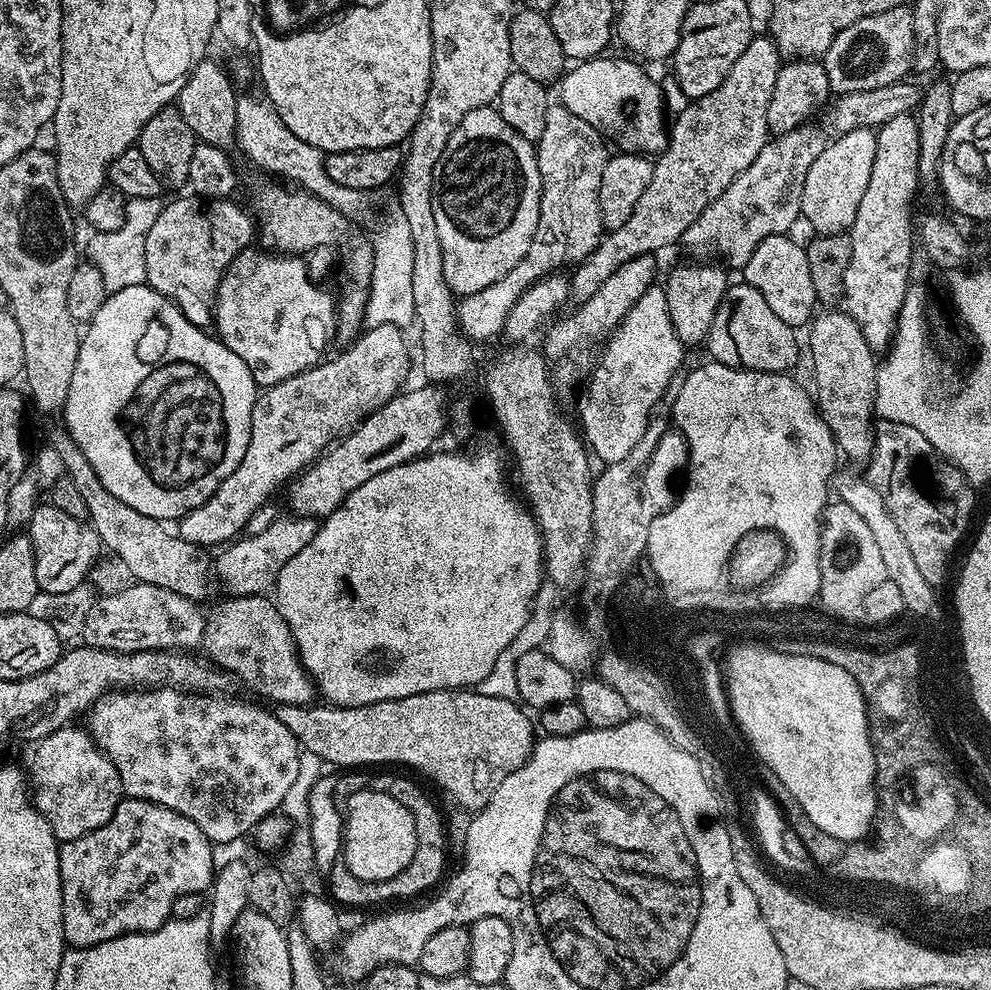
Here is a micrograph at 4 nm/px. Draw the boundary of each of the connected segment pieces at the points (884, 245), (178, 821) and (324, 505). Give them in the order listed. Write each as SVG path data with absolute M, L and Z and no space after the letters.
M898 114L898 118L890 118L890 122L881 124L875 129L876 153L874 154L874 166L870 170L870 186L866 186L866 194L862 194L862 203L858 206L858 214L854 214L854 222L850 229L852 241L850 242L850 266L846 266L846 282L844 283L843 311L847 312L854 322L858 322L858 330L862 330L862 338L866 338L866 346L870 346L877 354L887 353L892 346L892 339L896 337L896 323L902 310L902 302L906 298L910 287L908 275L912 272L912 248L914 252L914 211L912 212L912 199L916 196L916 187L922 184L920 179L920 159L918 158L918 134L920 127L916 116L912 114Z
M131 798L121 799L120 804L114 810L114 814L110 818L110 822L98 826L98 830L86 834L82 838L66 840L60 844L62 926L64 927L65 941L67 941L72 948L89 948L90 946L98 946L107 940L118 938L126 932L153 932L154 930L158 930L172 916L172 907L174 906L174 900L176 898L180 895L190 894L191 892L204 894L211 889L214 879L212 851L214 851L212 841L206 838L206 834L202 834L202 830L198 830L198 826L194 822L190 822L190 818L186 818L182 814L178 814L166 806L155 804L149 800L133 800Z
M431 382L425 385L425 388L404 390L385 399L380 407L371 409L347 435L325 451L316 463L309 465L289 487L291 511L300 516L326 517L363 482L377 477L383 470L429 453L435 447L435 440L443 434L444 423L449 423L450 404L448 408L443 387Z

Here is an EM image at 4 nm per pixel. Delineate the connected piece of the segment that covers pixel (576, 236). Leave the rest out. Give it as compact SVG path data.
M549 103L542 138L536 141L541 183L538 227L525 257L510 273L504 274L498 282L491 283L485 290L459 299L457 323L461 332L470 340L479 342L496 334L498 336L504 329L514 303L518 302L526 289L552 272L586 260L600 244L604 227L598 193L601 190L602 170L610 155L610 149L601 135L603 133L598 128L566 110L564 104Z

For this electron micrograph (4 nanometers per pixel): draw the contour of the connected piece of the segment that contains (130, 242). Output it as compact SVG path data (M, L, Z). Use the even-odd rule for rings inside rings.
M160 196L154 198L134 198L128 200L126 206L126 222L118 226L118 230L91 233L88 240L87 259L98 266L102 274L102 282L106 282L108 293L121 292L126 286L138 286L146 281L146 234L150 234L150 226L158 219L162 207Z

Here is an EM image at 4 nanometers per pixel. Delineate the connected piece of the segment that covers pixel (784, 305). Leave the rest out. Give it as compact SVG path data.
M791 235L771 236L766 238L750 254L750 258L745 262L742 269L743 283L754 286L762 298L766 298L766 303L782 322L786 322L790 327L797 330L803 329L813 319L817 311L816 295L814 294L814 282L810 278L810 262L803 243L795 244Z

